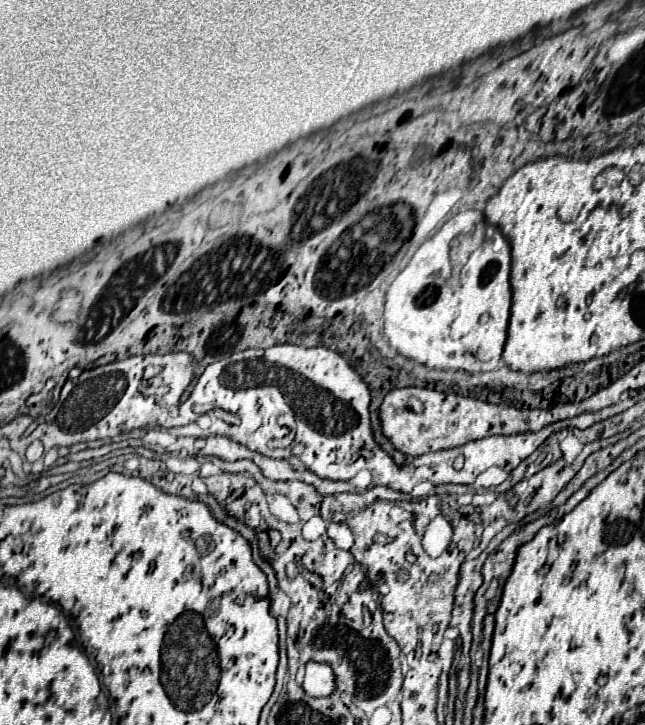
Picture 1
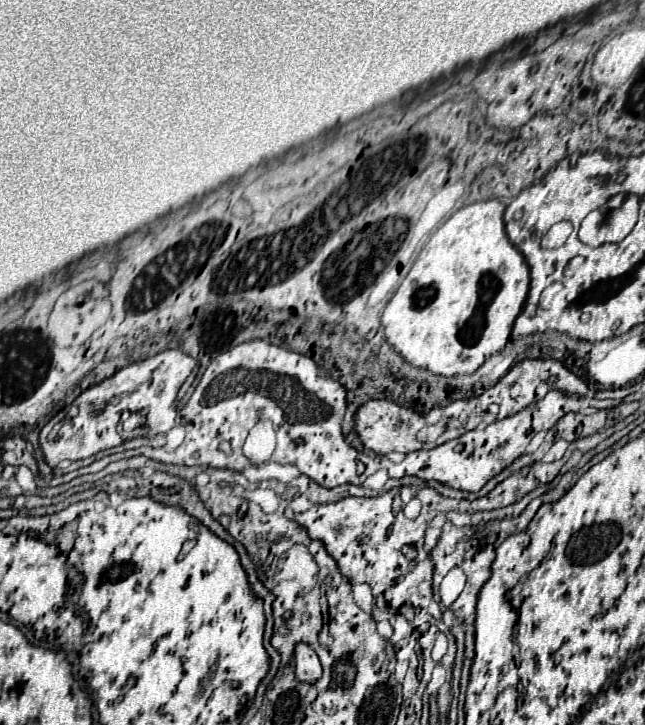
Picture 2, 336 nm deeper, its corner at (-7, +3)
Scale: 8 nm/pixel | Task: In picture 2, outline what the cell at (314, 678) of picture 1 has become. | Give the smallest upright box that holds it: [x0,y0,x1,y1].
[294,644,322,684]

